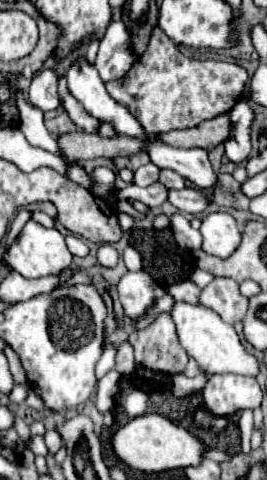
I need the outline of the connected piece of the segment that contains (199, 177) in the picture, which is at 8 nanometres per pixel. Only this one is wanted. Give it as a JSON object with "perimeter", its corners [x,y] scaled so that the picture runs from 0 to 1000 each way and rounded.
{"perimeter":[[[558,298],[543,315],[558,319],[566,340],[581,340],[596,352],[663,356],[738,394],[790,394],[813,385],[813,365],[783,340],[768,310],[655,310],[603,298]]]}

